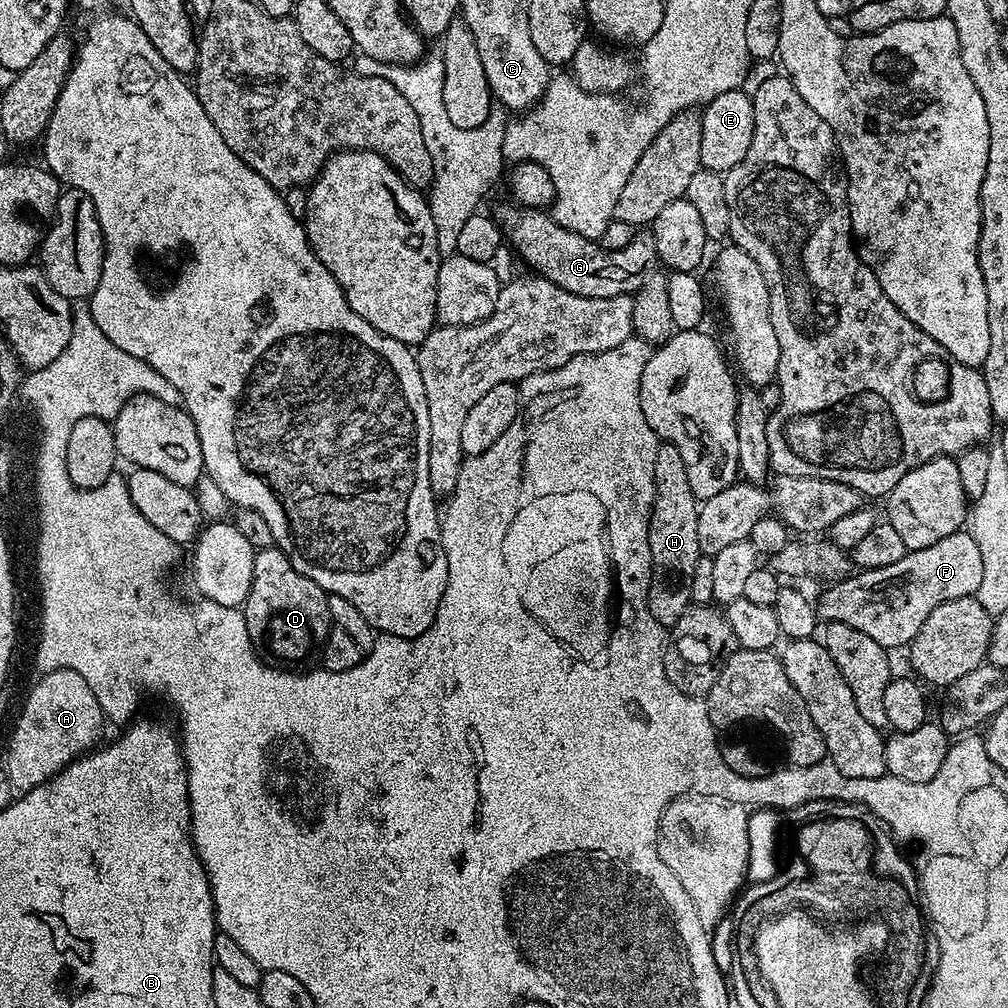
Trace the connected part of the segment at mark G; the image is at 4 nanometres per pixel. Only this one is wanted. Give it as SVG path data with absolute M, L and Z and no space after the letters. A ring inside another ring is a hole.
M512 206L508 212L508 225L502 228L505 241L512 243L512 248L529 264L531 271L537 276L554 282L562 290L570 290L570 294L578 294L586 298L614 298L635 294L638 286L646 282L649 272L657 267L658 246L654 246L651 231L637 231L630 246L622 246L617 252L607 252L597 241L586 238L574 230L566 230L547 211L539 208L521 209Z

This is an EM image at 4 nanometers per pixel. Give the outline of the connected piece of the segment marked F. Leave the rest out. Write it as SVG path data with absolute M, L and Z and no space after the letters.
M961 530L942 538L942 542L934 542L934 546L905 551L904 556L890 566L866 568L836 584L827 585L820 601L815 601L814 611L821 621L824 620L828 624L845 624L854 626L854 630L862 630L862 634L874 638L874 642L878 642L878 646L886 650L904 650L911 645L918 630L922 630L922 622L926 622L926 618L930 618L930 613L938 610L942 602L954 602L954 598L975 596L978 586L982 586L982 554L971 531Z

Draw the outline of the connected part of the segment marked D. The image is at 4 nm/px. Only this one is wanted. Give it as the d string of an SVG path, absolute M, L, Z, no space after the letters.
M262 548L256 552L254 558L254 574L252 575L252 585L248 591L248 596L244 599L242 611L246 618L246 630L252 639L252 645L256 648L256 654L269 666L300 666L304 659L312 651L324 646L328 641L328 634L334 625L330 618L328 609L329 593L318 586L306 574L302 574L288 561L288 556L281 548Z

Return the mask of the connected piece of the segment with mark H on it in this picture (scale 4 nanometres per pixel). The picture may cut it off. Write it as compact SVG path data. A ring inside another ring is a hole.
M661 443L655 455L654 502L652 513L648 519L648 545L650 546L650 558L652 559L652 573L650 574L650 586L648 587L648 609L652 617L666 630L675 626L678 618L682 618L682 614L693 603L691 583L695 567L702 555L698 546L699 513L700 504L694 496L694 491L690 488L682 456L673 444Z

